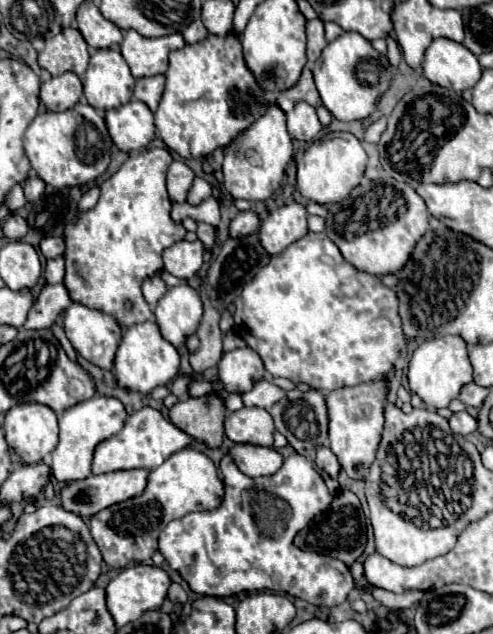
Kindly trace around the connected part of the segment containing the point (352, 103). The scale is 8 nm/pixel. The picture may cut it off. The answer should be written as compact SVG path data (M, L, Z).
M345 31L331 41L321 57L315 61L313 77L323 105L339 121L361 121L373 113L379 97L391 85L389 59L373 49L373 45L359 33Z

